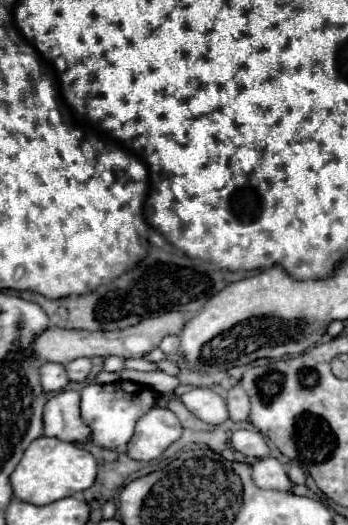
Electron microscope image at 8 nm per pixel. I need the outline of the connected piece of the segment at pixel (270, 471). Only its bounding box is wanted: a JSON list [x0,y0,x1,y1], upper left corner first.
[251,458,291,492]

